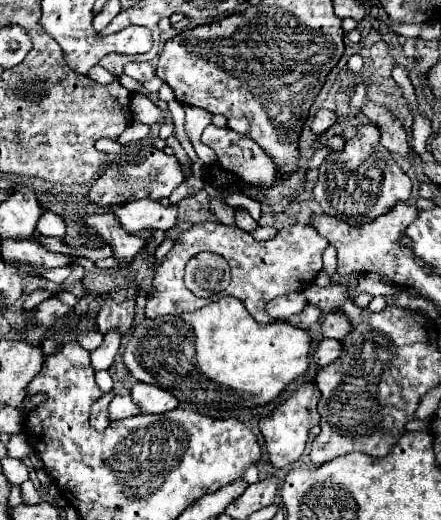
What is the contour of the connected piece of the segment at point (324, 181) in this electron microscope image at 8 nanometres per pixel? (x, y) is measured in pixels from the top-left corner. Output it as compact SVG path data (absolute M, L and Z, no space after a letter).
M358 123L356 135L346 141L344 151L332 151L320 167L314 185L314 201L320 203L326 215L338 217L348 225L372 223L372 219L386 215L394 203L408 201L412 179L396 163L392 153L380 143L380 131L374 125Z

